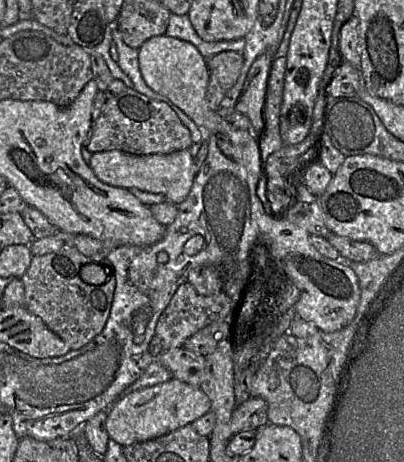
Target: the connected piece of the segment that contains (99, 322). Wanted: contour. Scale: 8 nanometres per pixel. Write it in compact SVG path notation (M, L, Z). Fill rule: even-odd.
M75 247L35 256L20 278L24 287L26 308L59 336L71 351L78 350L99 335L106 325L116 287L112 274L113 268L109 260L104 258L101 261L95 261ZM87 264L102 266L109 275L108 281L100 286L86 284L80 277L80 270Z

